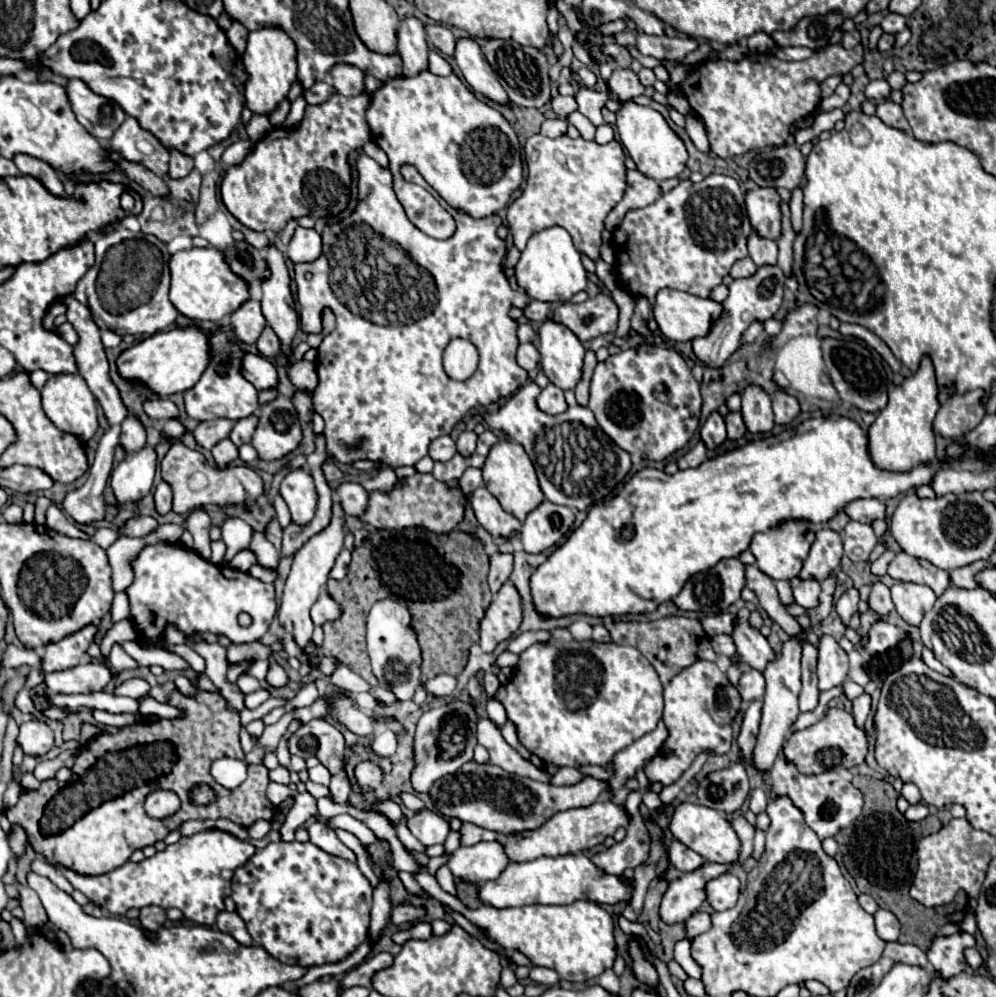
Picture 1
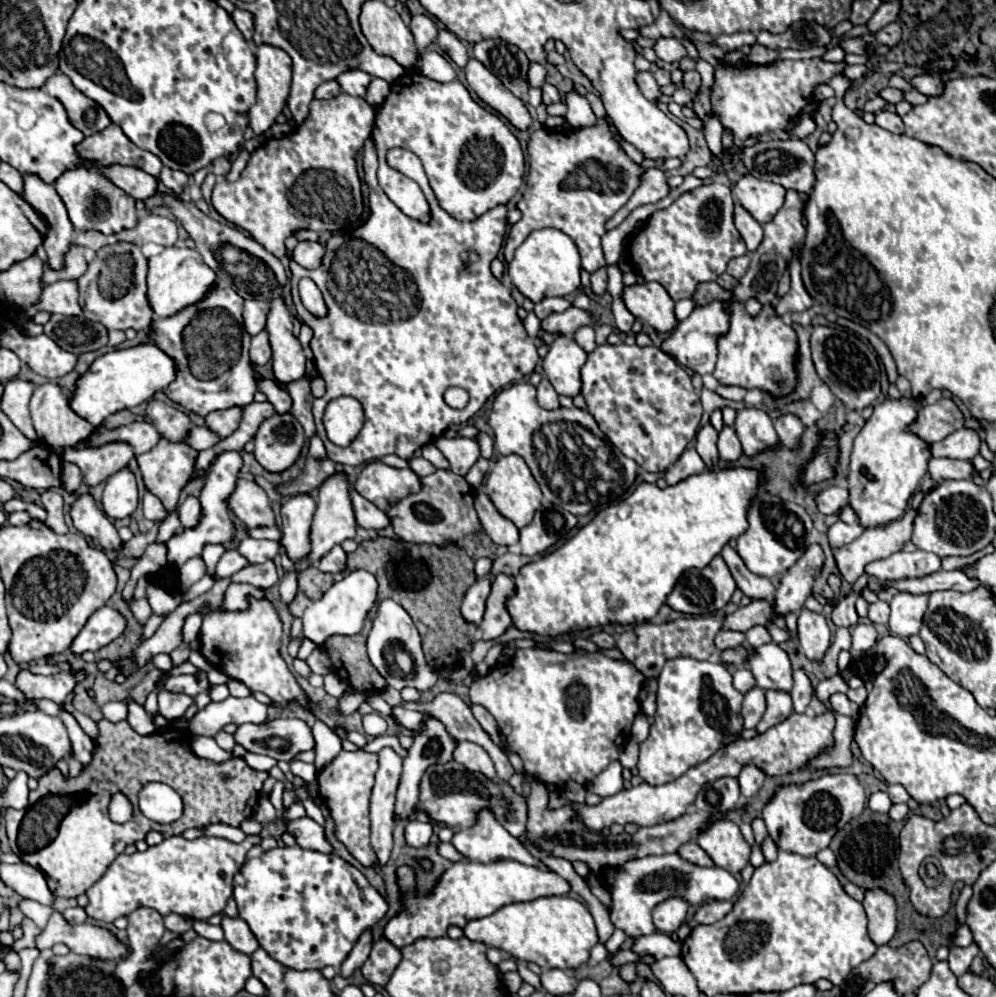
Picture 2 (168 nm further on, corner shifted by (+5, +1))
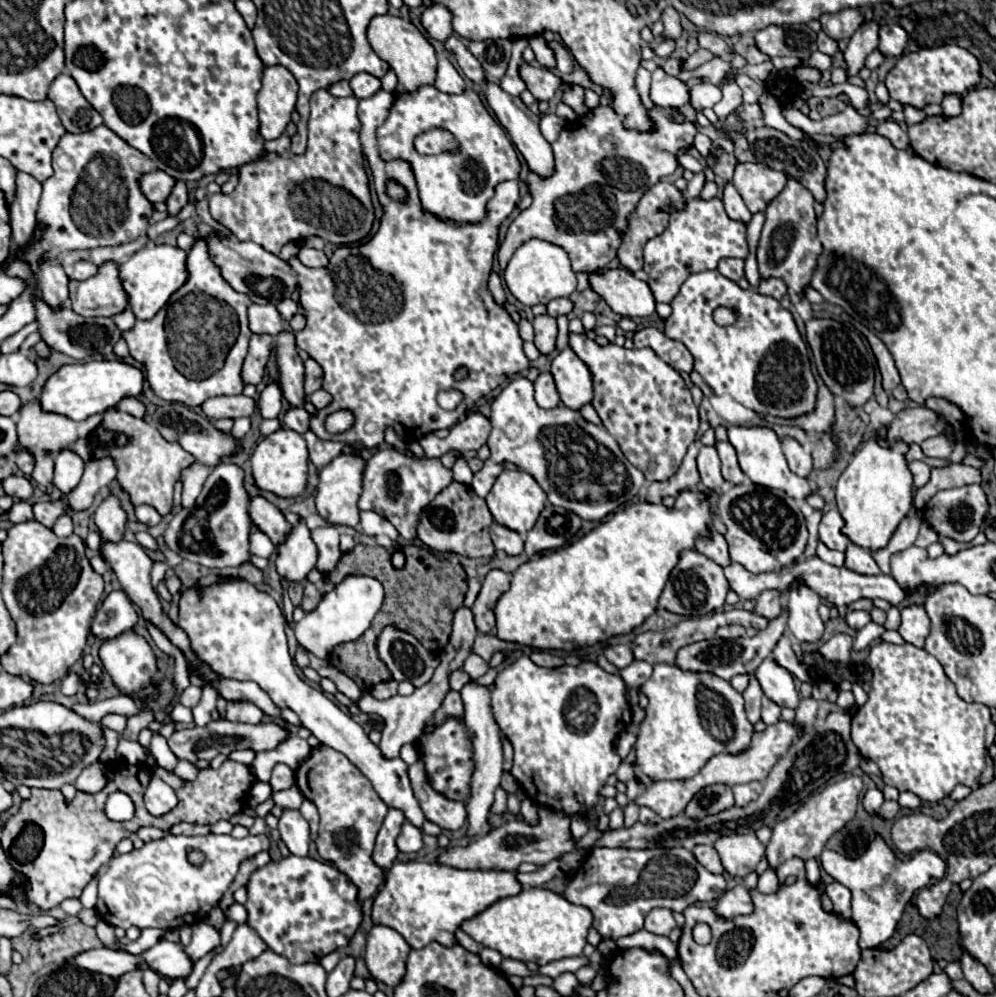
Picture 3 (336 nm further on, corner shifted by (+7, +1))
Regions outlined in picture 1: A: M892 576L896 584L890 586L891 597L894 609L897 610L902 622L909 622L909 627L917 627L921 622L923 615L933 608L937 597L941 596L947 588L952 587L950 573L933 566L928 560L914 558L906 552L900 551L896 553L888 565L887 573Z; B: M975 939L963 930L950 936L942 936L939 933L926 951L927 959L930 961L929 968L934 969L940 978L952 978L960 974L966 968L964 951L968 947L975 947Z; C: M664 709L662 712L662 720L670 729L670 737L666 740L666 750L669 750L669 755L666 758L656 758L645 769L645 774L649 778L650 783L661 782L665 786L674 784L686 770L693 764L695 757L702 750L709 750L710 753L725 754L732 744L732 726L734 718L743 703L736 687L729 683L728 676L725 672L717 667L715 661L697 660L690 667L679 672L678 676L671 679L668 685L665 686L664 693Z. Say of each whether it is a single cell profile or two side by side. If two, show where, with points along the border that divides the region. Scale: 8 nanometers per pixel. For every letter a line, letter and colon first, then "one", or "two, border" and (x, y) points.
A: two, border (896, 581), (923, 583), (938, 596)
B: one
C: one

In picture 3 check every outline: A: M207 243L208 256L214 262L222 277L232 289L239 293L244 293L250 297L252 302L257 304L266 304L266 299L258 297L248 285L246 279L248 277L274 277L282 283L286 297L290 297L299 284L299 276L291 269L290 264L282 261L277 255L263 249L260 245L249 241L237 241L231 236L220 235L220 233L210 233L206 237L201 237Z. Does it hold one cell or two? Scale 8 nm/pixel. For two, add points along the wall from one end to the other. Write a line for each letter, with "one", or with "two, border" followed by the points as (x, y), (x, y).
A: one

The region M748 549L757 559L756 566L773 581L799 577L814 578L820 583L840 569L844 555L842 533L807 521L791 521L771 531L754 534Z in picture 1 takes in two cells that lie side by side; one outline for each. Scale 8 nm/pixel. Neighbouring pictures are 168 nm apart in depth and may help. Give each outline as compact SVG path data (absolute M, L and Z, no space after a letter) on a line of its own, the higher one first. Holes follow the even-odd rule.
M791 521L771 531L754 534L748 549L757 559L756 566L773 581L791 581L792 578L799 577L811 544L815 541L816 529L817 526L814 523Z
M822 526L816 529L816 538L811 544L799 578L814 578L816 581L827 578L840 569L844 555L842 533Z

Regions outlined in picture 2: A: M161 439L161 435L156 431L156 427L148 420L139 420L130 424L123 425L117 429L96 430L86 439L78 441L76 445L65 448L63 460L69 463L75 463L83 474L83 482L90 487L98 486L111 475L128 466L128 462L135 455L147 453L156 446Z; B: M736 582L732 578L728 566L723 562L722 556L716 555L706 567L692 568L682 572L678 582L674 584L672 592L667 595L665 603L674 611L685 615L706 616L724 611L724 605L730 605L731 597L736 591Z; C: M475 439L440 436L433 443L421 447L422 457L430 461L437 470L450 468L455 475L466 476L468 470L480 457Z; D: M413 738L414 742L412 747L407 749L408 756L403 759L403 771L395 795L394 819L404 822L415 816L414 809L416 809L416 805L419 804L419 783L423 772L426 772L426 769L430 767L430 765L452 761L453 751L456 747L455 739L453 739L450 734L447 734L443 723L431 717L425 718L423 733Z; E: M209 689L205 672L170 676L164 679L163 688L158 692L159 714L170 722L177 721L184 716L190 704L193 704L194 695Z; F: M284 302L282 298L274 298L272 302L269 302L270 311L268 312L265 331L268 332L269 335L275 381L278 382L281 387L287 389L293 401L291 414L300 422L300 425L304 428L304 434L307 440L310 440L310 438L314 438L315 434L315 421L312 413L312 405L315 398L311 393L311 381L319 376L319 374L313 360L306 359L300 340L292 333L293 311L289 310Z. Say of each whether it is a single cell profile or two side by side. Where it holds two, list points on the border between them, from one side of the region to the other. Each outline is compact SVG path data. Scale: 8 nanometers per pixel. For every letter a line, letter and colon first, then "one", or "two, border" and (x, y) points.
A: two, border (72, 447), (85, 449), (106, 442), (120, 441), (125, 442), (135, 454)
B: one
C: two, border (432, 444), (441, 452), (449, 467)
D: one
E: two, border (162, 688), (170, 692), (183, 692), (193, 696)
F: two, border (307, 360), (303, 375), (289, 382), (284, 387)

